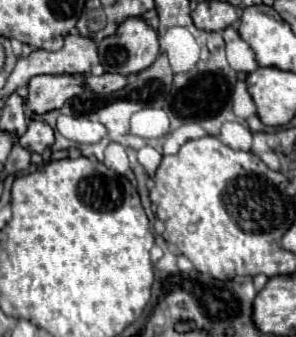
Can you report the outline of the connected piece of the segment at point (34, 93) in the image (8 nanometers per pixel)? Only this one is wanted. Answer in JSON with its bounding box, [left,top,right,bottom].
[26,75,86,115]

